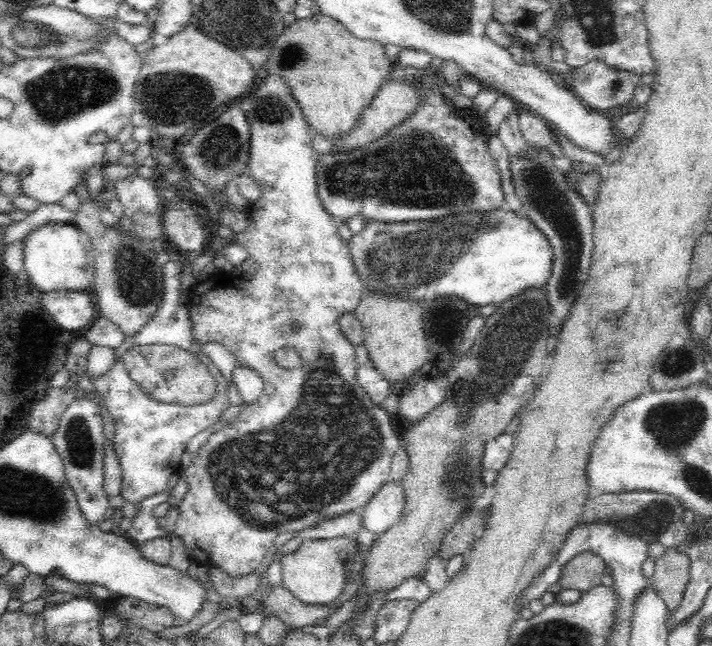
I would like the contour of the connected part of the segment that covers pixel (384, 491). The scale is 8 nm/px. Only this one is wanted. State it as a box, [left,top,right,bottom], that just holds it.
[363,482,404,534]

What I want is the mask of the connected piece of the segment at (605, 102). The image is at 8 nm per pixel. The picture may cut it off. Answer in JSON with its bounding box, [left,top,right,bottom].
[569,60,641,114]

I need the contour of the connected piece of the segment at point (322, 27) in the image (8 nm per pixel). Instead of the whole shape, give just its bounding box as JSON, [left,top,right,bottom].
[266,13,394,139]

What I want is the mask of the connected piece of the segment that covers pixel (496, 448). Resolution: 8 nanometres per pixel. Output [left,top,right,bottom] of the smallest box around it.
[481,433,514,486]

